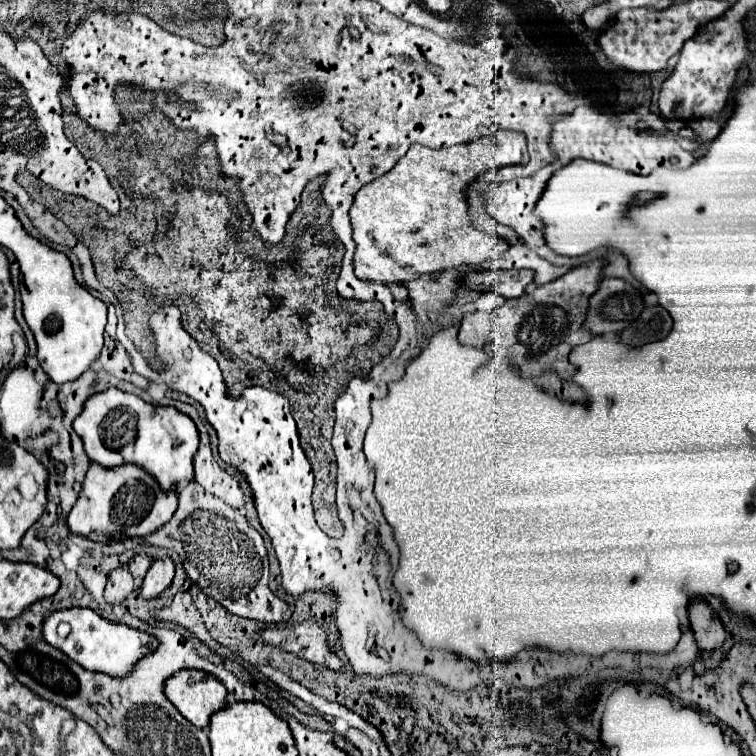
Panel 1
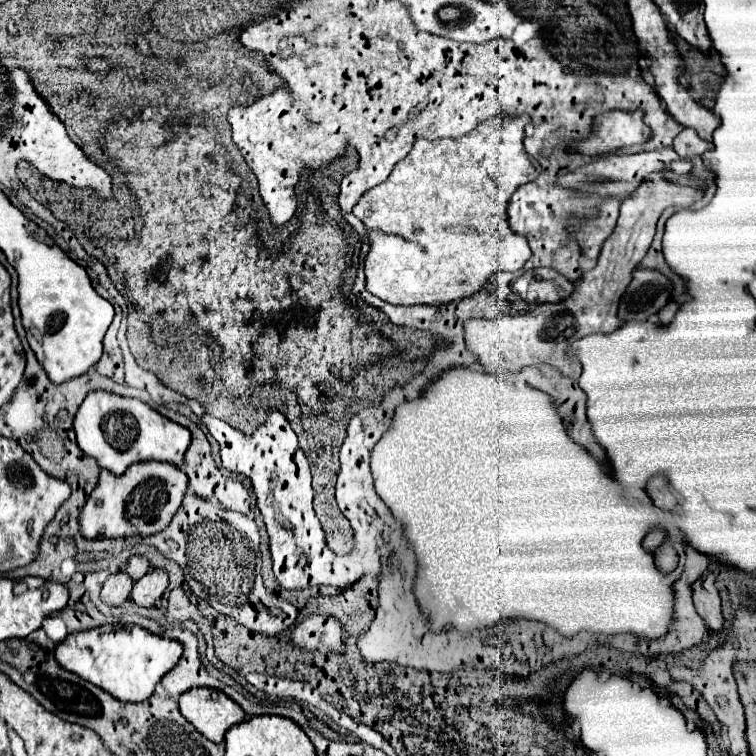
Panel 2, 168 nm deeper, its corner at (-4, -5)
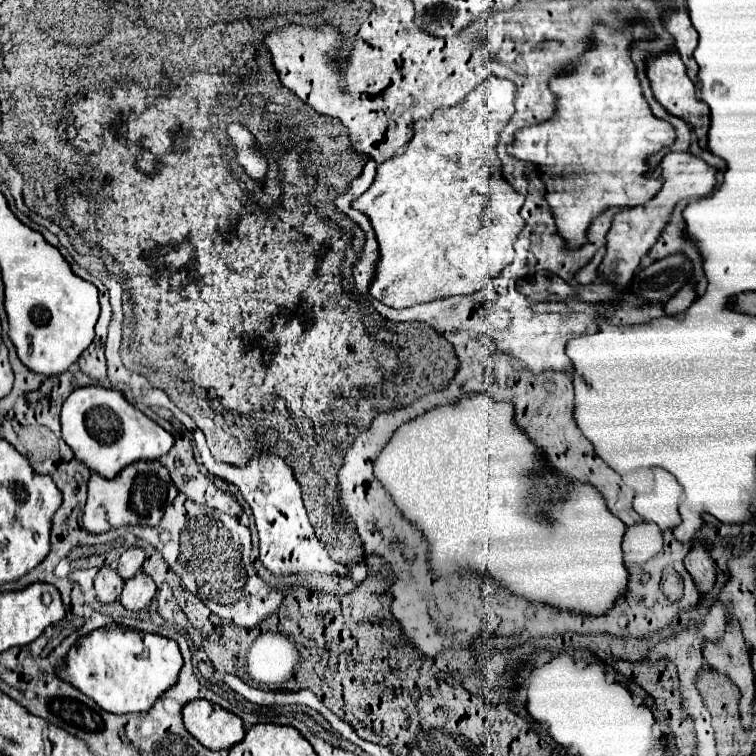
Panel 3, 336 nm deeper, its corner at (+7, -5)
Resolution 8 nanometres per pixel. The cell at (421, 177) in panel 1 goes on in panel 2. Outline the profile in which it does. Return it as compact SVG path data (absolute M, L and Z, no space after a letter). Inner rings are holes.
M499 115L499 117L493 117L491 121L485 121L483 125L479 125L479 129L473 129L467 137L461 137L457 141L451 141L451 139L443 139L443 141L417 139L411 153L399 165L395 165L391 177L387 177L387 181L377 185L375 189L369 189L359 199L359 203L353 207L353 215L363 221L367 237L369 237L369 245L371 245L369 255L365 257L365 277L367 277L365 287L367 287L367 291L377 295L379 299L383 299L387 303L393 303L393 305L439 305L439 303L449 303L449 301L473 295L497 271L521 269L525 265L525 261L531 257L531 249L529 249L525 237L519 237L509 229L509 225L507 225L507 201L511 199L511 195L515 193L515 189L519 185L533 181L537 175L539 175L537 161L523 147L523 125L515 123L513 117L507 117L507 115Z

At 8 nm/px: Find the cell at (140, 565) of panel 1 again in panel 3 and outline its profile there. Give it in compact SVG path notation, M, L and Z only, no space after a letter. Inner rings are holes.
M134 547L134 549L128 549L122 553L120 561L118 561L118 575L122 579L130 579L136 575L136 571L142 569L142 563L144 563L144 551Z

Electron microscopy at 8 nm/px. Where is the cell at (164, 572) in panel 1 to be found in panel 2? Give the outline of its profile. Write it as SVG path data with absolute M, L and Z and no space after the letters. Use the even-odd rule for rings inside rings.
M151 569L145 577L141 577L131 593L131 599L137 605L143 607L153 607L157 603L157 599L165 593L169 585L169 575L163 569Z

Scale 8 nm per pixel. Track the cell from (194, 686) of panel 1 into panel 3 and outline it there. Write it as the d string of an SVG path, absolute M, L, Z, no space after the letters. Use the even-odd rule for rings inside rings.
M190 701L182 709L182 715L188 733L210 751L230 749L246 735L240 717L210 701Z

